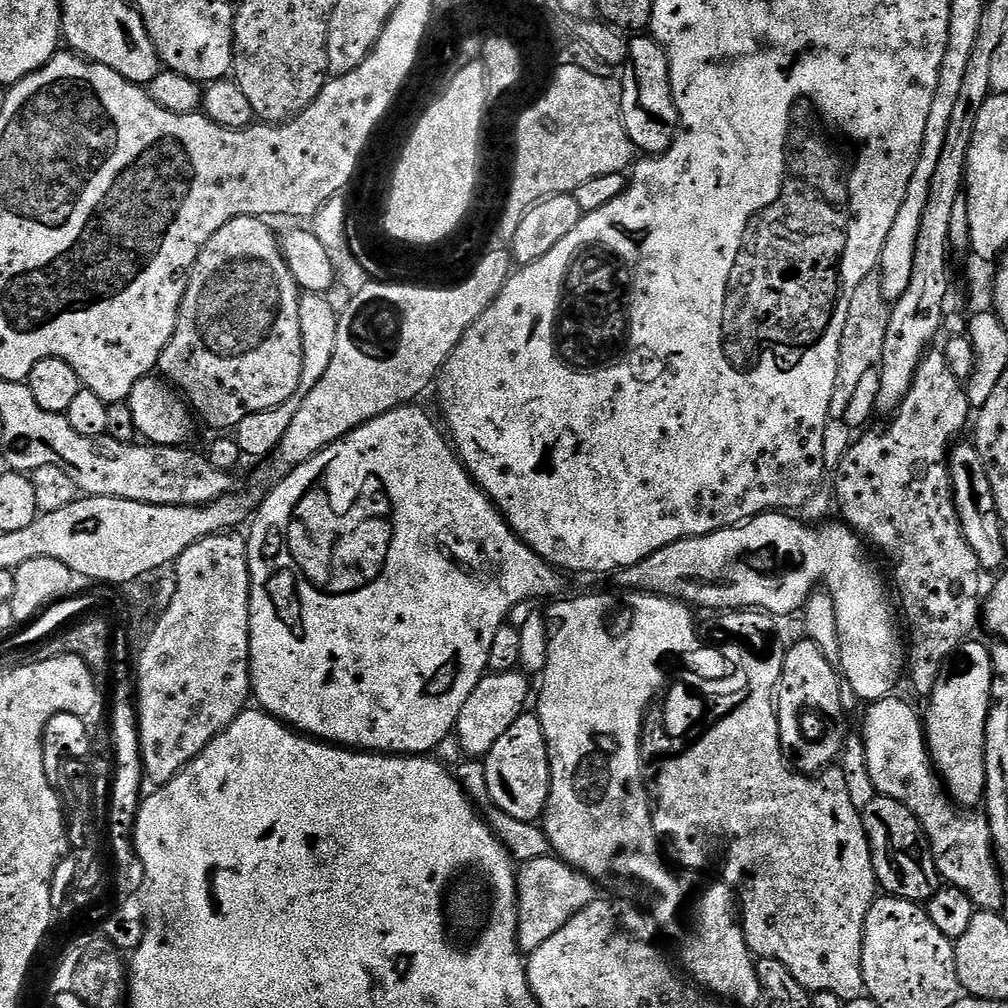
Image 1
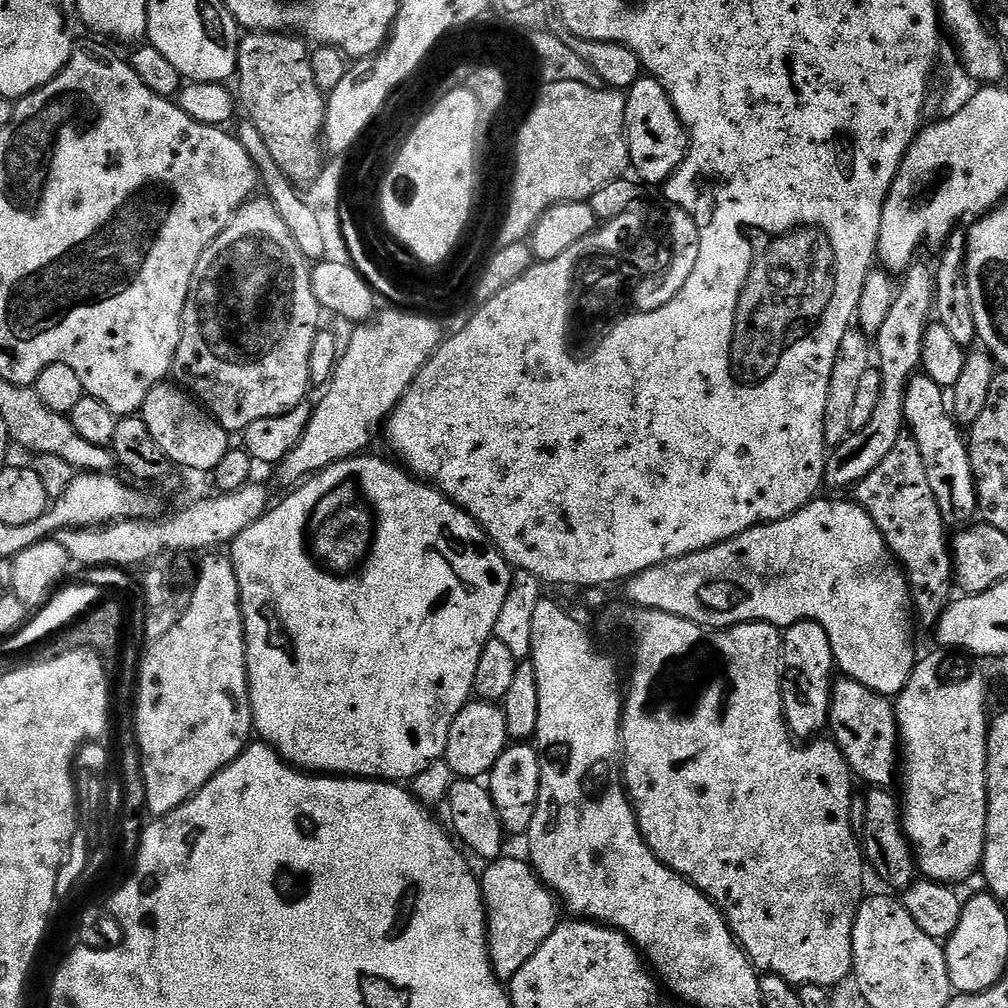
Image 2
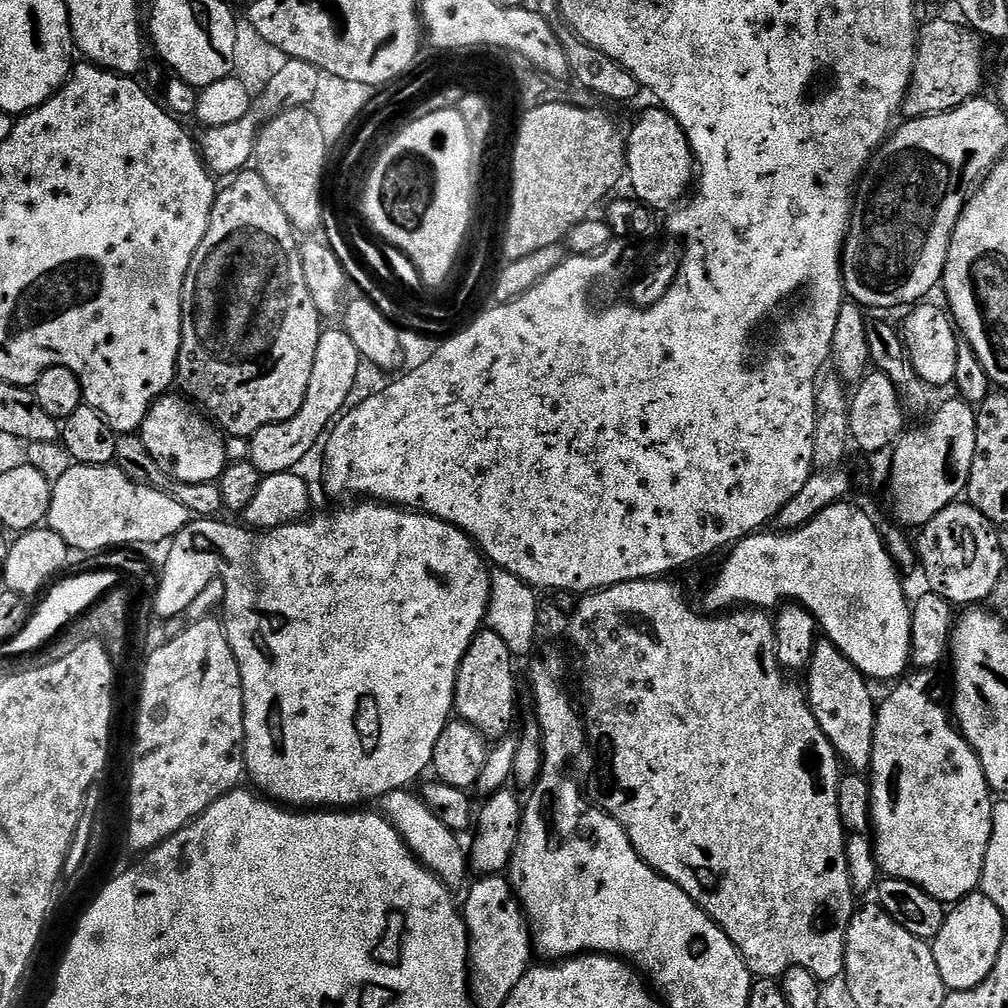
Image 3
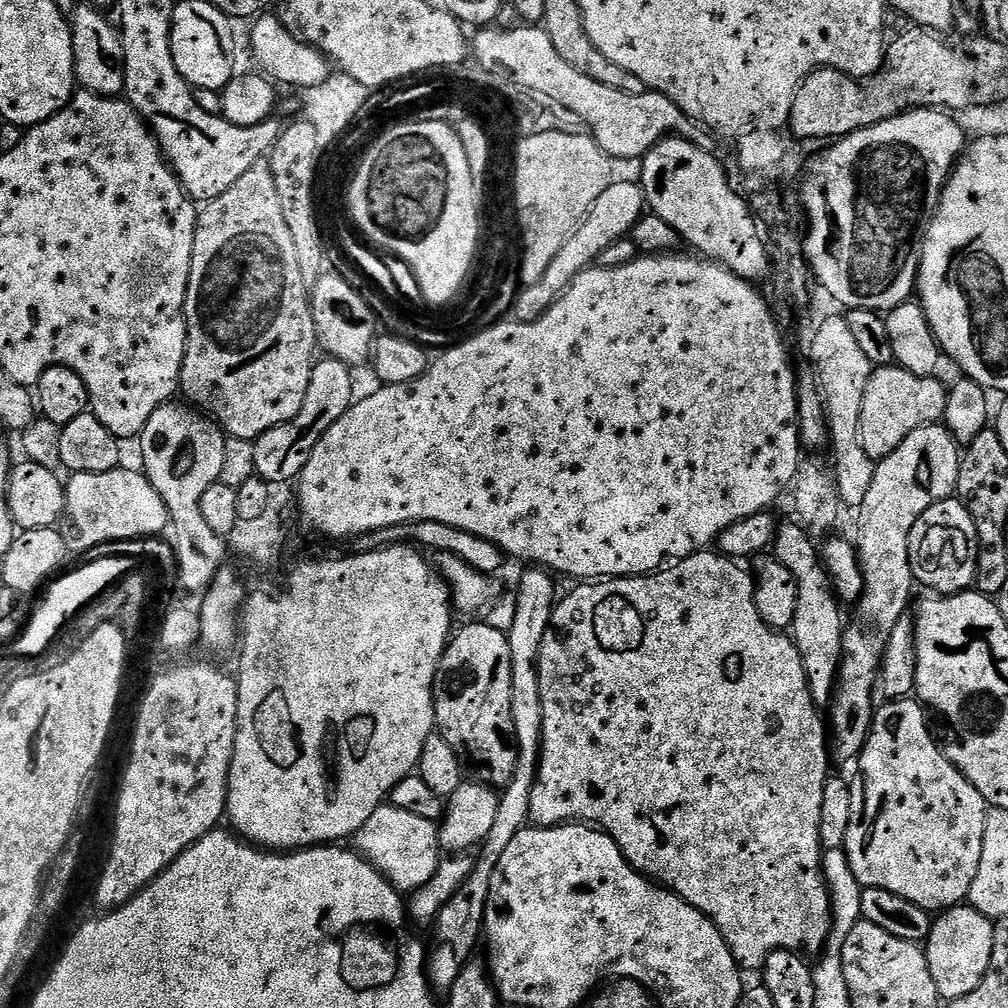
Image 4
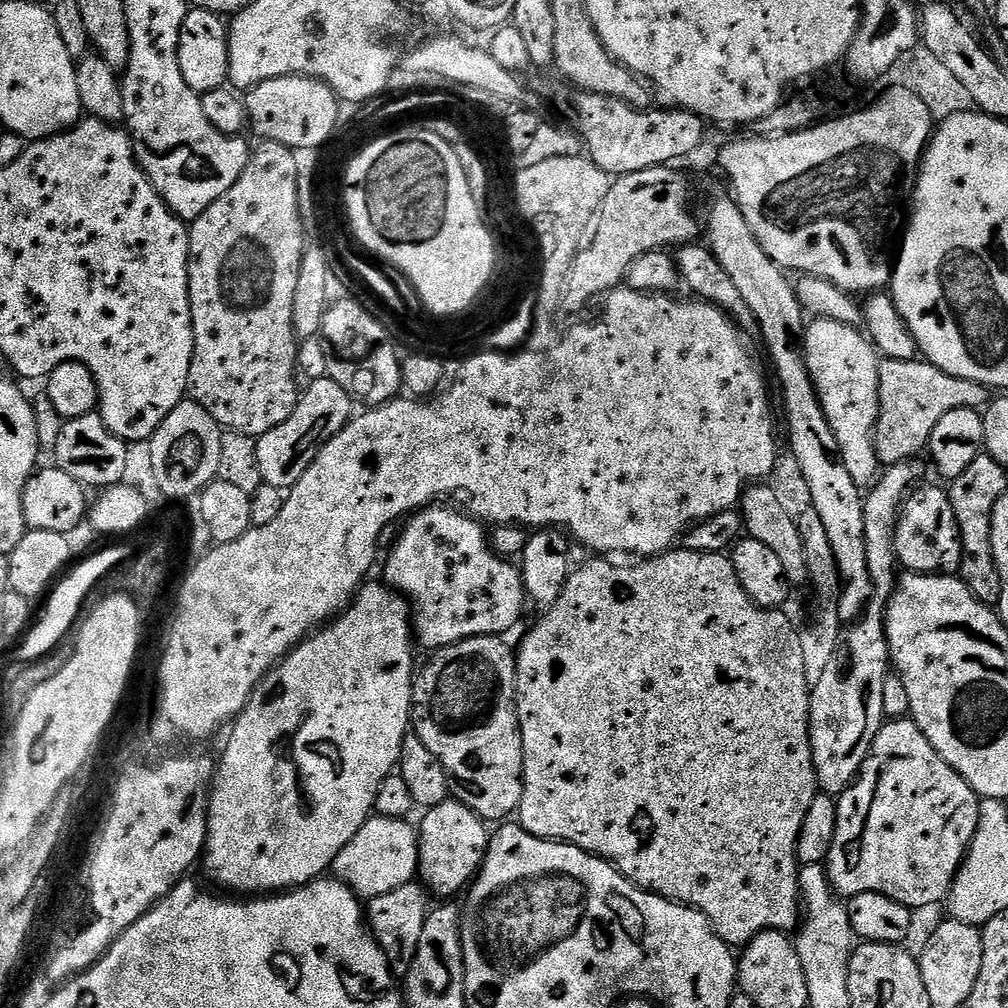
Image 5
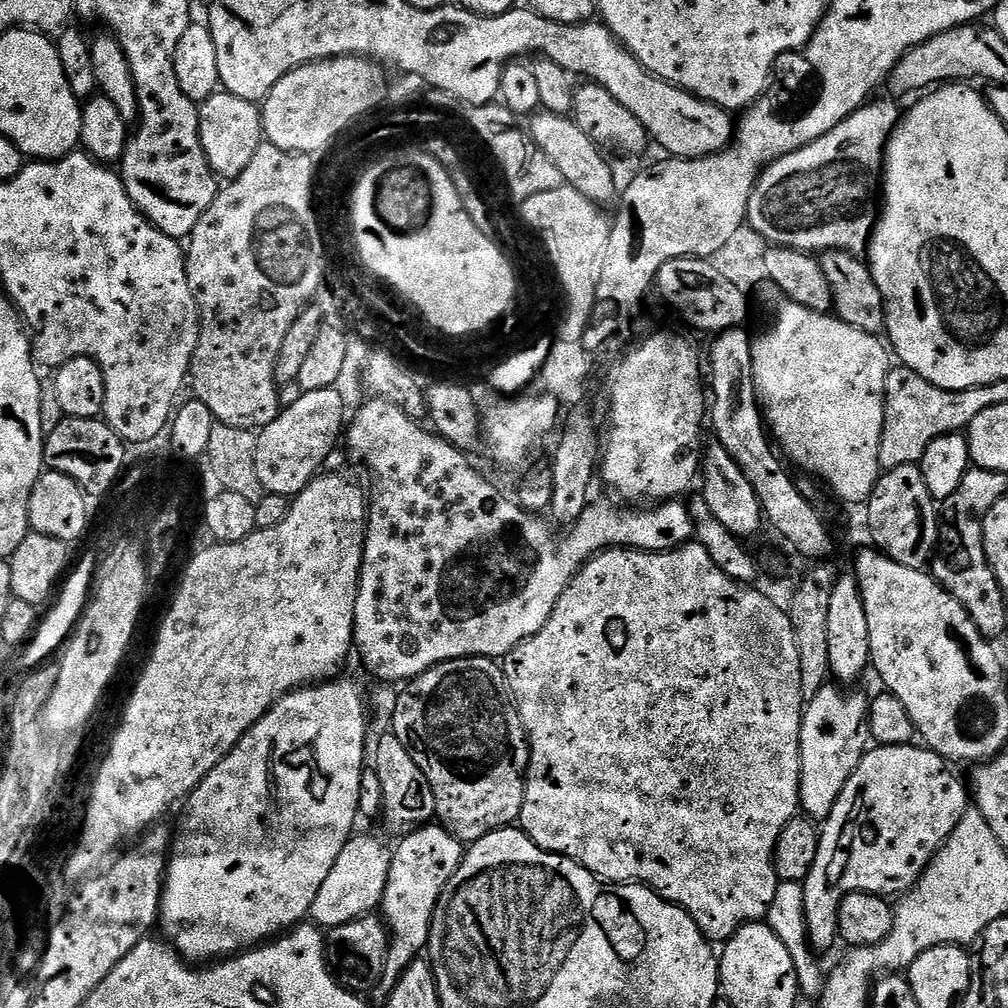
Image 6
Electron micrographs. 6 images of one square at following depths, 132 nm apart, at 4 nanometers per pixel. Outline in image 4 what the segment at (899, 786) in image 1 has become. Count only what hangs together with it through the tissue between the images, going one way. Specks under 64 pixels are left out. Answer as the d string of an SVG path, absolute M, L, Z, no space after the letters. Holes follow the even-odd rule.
M781 523L776 529L774 555L782 562L782 566L786 566L786 570L790 570L790 574L794 574L794 582L798 582L798 607L794 610L790 635L802 658L813 702L818 706L828 706L831 705L838 687L846 619L844 620L843 614L840 613L841 601L834 591L827 567L822 563L818 544L816 548L815 543L817 544L817 541L803 524Z

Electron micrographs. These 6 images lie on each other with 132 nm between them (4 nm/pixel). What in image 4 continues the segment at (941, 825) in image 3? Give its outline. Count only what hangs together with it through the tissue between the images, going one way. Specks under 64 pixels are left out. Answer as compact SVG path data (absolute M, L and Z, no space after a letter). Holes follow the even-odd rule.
M919 699L889 700L881 703L875 709L872 718L872 728L868 732L868 741L864 743L864 750L858 757L860 764L860 776L864 779L864 800L857 803L852 809L852 821L850 830L846 830L846 842L844 853L850 858L850 870L854 870L854 876L858 878L864 888L877 888L878 890L890 890L892 894L898 894L918 906L922 906L929 914L939 914L949 908L963 905L970 894L970 886L974 886L974 874L978 874L978 862L982 862L982 842L986 838L986 818L990 805L974 790L970 781L962 775L954 765L944 756L943 747L932 737L928 729L926 709Z

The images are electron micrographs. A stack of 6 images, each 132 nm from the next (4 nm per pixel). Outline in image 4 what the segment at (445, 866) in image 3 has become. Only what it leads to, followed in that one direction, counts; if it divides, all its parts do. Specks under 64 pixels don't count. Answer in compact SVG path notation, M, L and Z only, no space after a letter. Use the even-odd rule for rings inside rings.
M391 802L381 804L374 814L370 814L366 826L356 832L354 843L355 851L375 865L404 894L426 886L426 882L434 878L442 859L437 821L410 814L410 810L398 810Z

